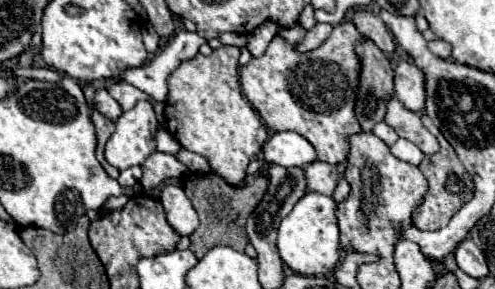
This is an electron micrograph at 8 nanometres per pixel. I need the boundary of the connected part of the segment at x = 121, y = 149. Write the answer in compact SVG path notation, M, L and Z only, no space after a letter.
M137 102L131 110L123 112L117 120L117 128L105 146L105 158L119 170L135 164L143 164L145 158L155 152L153 132L155 112L149 102Z

